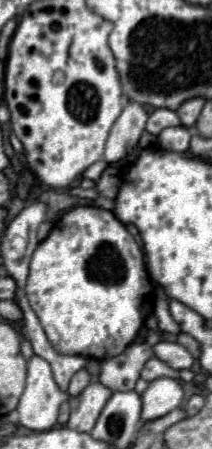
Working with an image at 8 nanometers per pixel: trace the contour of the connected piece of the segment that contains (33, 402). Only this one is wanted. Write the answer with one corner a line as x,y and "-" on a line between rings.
32,356
28,362
26,388
16,408
18,424
34,432
50,430
56,424
58,408
64,400
68,400
68,394
56,386
50,364
40,356

